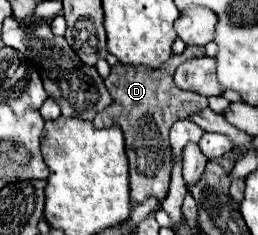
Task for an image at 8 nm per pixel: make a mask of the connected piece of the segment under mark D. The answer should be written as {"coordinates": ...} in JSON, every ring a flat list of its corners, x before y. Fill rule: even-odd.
{"coordinates":[[187,47,181,55,171,55,167,63,159,69,149,69,141,65,115,65,111,67,109,77,105,79,105,87,113,97,113,103,103,109,95,119,95,127,111,127,119,125,123,127,125,135,125,147,129,157,129,175,131,175,131,195,135,203,143,203,151,197,157,201,165,201,169,193,169,157,171,157,171,145,169,145,169,129,177,119,185,119,193,111,201,111,207,107,207,97,183,91,173,83,175,69,193,59,203,57,203,47]]}

